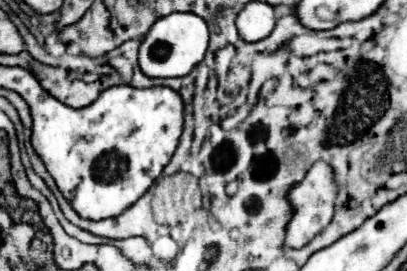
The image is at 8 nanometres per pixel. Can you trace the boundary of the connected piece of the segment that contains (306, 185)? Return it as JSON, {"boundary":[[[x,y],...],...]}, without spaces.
{"boundary":[[[316,162],[310,172],[306,174],[306,178],[296,184],[290,190],[290,202],[294,208],[294,216],[288,224],[286,230],[286,246],[290,248],[302,248],[304,244],[308,244],[322,228],[326,228],[334,216],[334,196],[336,196],[336,184],[332,180],[332,170],[328,164],[324,162]]]}

